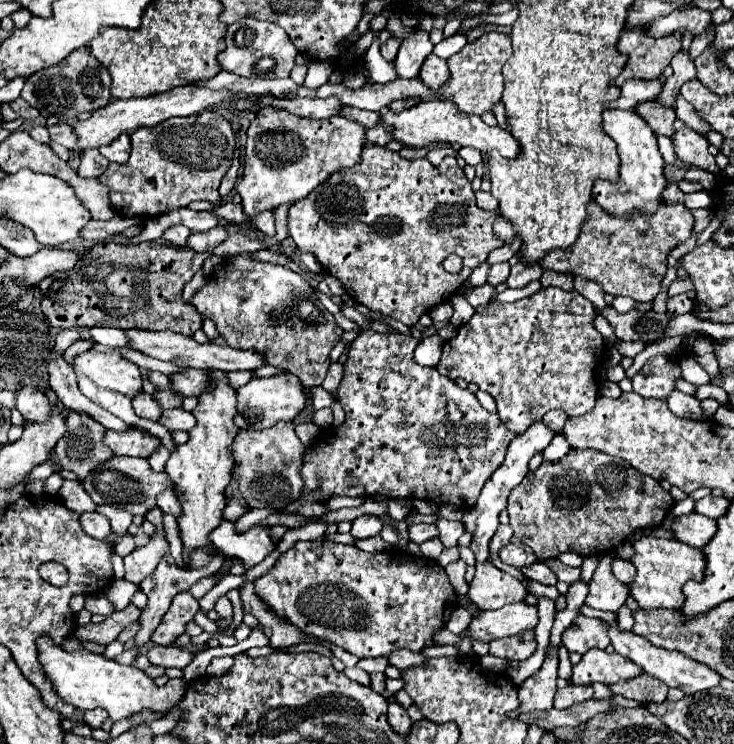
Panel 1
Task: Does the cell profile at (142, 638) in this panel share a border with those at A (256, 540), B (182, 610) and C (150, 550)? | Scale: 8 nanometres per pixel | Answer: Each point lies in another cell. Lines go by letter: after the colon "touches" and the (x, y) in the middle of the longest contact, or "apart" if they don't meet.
A: touches (221, 550)
B: touches (166, 612)
C: touches (154, 568)

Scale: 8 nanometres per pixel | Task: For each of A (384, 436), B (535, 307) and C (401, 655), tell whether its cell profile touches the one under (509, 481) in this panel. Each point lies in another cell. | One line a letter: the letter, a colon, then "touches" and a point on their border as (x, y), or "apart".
A: touches (492, 474)
B: touches (527, 426)
C: apart

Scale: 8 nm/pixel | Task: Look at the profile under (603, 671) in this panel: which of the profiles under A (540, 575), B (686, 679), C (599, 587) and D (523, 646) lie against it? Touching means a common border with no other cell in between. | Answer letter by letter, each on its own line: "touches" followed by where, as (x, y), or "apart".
A: apart
B: touches (629, 659)
C: apart
D: apart

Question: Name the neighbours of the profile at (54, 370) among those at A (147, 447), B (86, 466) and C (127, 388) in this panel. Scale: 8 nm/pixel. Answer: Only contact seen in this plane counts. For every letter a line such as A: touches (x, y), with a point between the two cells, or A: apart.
A: touches (117, 430)
B: touches (89, 417)
C: touches (73, 371)

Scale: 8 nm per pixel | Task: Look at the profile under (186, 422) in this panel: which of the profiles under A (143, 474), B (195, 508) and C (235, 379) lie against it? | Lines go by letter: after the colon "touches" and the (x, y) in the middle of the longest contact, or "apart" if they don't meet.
A: apart
B: touches (196, 421)
C: apart

